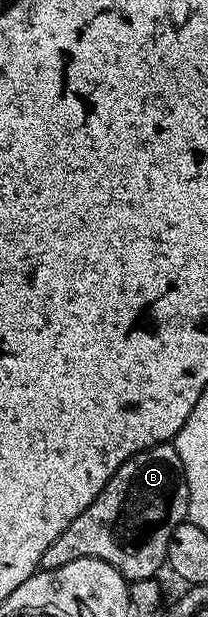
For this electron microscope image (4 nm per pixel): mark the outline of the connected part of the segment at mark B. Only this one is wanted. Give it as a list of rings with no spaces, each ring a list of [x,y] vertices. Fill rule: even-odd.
[[[174,443],[158,444],[152,448],[146,448],[144,452],[138,452],[119,467],[109,478],[109,482],[93,498],[93,502],[41,554],[39,568],[42,571],[57,570],[77,558],[97,558],[101,562],[109,562],[130,582],[133,580],[150,580],[158,577],[159,567],[162,569],[167,563],[167,551],[169,550],[169,538],[173,538],[173,530],[177,530],[179,524],[187,520],[187,479],[183,473],[183,463],[177,454]]]

